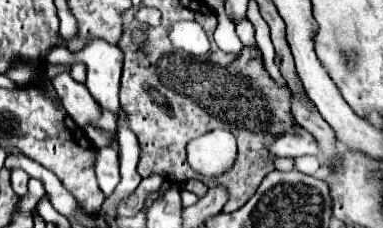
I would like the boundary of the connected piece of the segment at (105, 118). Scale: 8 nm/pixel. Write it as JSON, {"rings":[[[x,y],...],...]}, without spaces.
{"rings":[[[101,109],[101,119],[97,119],[97,123],[93,123],[93,127],[103,127],[103,131],[109,131],[109,135],[113,135],[113,143],[111,143],[111,147],[117,151],[115,121],[117,121],[117,117],[115,117],[111,111],[105,111],[105,109]]]}

